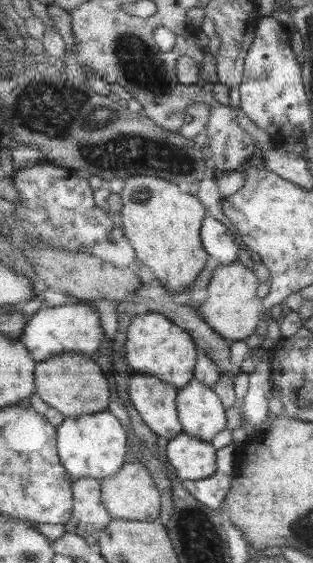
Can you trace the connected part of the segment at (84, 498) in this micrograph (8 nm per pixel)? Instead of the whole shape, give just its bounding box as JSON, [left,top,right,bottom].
[65,478,115,539]

